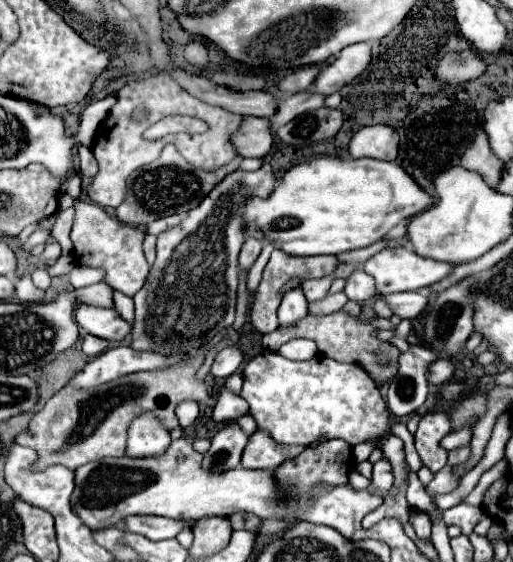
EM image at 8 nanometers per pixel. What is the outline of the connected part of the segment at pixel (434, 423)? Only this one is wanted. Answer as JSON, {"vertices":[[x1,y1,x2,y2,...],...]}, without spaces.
{"vertices":[[441,411,427,413,419,421,419,429,415,433,415,449,423,465,431,469,431,473,437,473,447,463,447,451,439,447,439,441,449,431,451,431,451,421]]}

